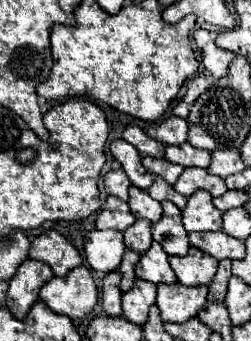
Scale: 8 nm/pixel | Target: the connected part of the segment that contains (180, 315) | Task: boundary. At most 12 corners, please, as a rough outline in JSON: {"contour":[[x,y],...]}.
{"contour":[[160,284],[164,322],[186,322],[206,306],[208,286]]}

